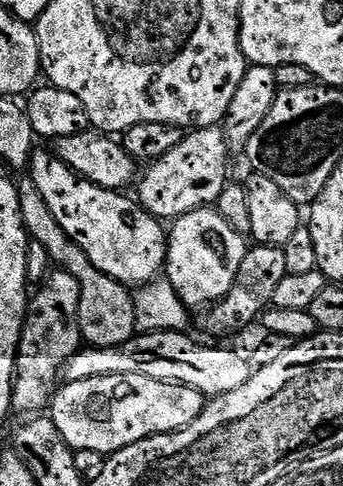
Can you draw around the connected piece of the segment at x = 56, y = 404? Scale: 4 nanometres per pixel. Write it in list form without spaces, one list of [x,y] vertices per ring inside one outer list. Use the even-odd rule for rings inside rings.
[[[127,374],[96,376],[92,380],[65,383],[55,393],[48,407],[48,416],[54,421],[60,436],[71,450],[75,452],[87,450],[90,454],[111,456],[120,448],[128,448],[128,444],[136,444],[140,440],[157,434],[173,434],[176,430],[184,429],[188,424],[192,424],[192,420],[196,420],[196,416],[200,416],[203,405],[204,395],[190,386],[152,380],[148,376],[128,376]]]

